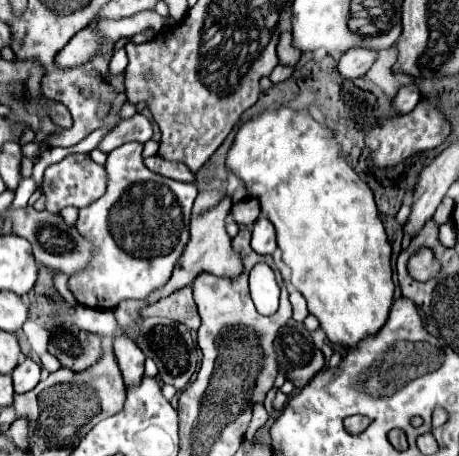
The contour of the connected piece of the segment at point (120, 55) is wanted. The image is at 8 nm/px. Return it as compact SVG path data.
M119 49L119 51L115 51L113 53L113 59L111 59L111 63L109 63L109 69L111 69L111 73L115 75L123 75L125 73L125 67L127 67L127 55L123 53L123 49Z

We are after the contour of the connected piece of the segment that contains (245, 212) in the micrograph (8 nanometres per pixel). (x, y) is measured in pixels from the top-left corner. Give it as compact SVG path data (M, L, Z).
M251 197L251 199L245 199L241 203L235 203L231 213L235 215L235 221L239 225L253 225L261 213L261 205L255 197Z

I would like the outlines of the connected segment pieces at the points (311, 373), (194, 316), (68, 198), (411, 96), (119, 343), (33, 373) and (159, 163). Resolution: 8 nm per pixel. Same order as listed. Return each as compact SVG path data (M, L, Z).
M289 321L275 339L277 361L281 373L295 383L297 389L303 389L321 369L325 369L325 357L321 349L315 347L311 333L303 323Z
M183 287L175 293L171 293L169 297L157 301L155 305L143 307L139 315L141 317L151 317L151 315L169 317L173 321L179 321L179 323L187 325L193 331L197 331L199 325L201 325L201 317L199 317L197 305L193 301L193 289L191 287Z
M83 153L67 155L61 163L55 163L45 169L43 185L41 185L43 195L45 195L45 209L55 215L61 213L61 209L65 207L83 209L105 193L105 181L107 181L105 167L95 165L95 161L91 161L89 155L83 155Z
M411 83L411 85L405 85L405 87L399 89L397 97L393 99L393 105L395 105L401 113L411 113L421 99L423 99L423 95L421 95L419 87L417 87L415 83Z
M117 335L113 341L113 351L119 361L125 385L135 385L143 379L145 355L129 335Z
M27 357L13 371L15 393L27 393L27 391L31 391L39 383L39 379L41 379L41 367L33 359Z
M159 155L147 157L147 159L145 159L145 165L147 165L151 171L155 171L155 173L159 173L159 175L163 175L163 177L175 179L175 181L183 181L183 183L195 181L195 173L193 173L191 169L187 169L187 165L183 165L183 163L171 163L171 161L167 161L167 159L159 157Z

